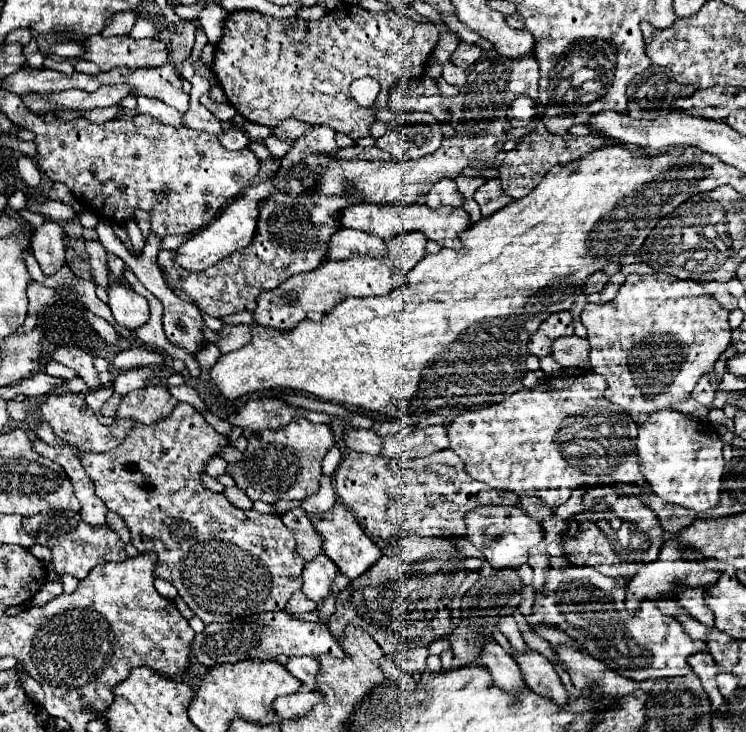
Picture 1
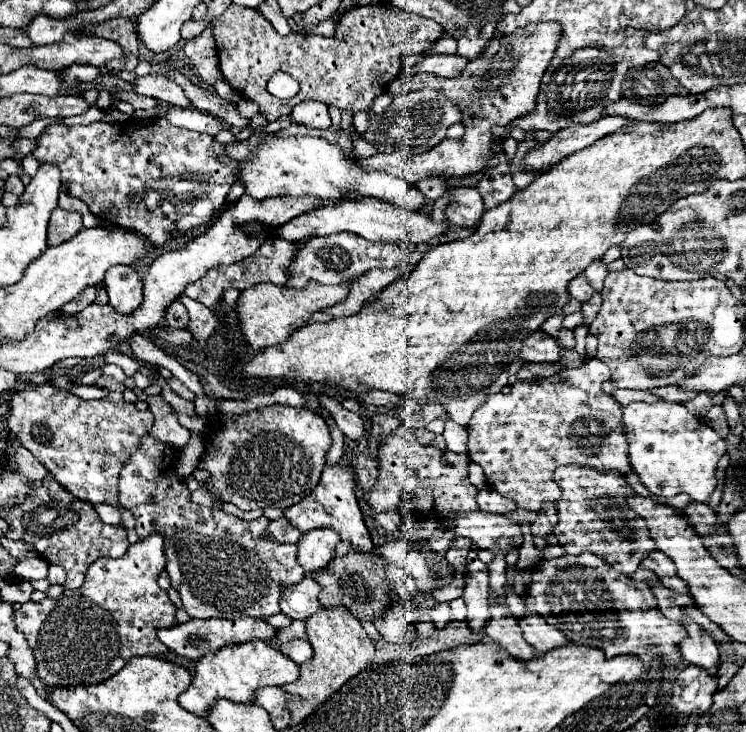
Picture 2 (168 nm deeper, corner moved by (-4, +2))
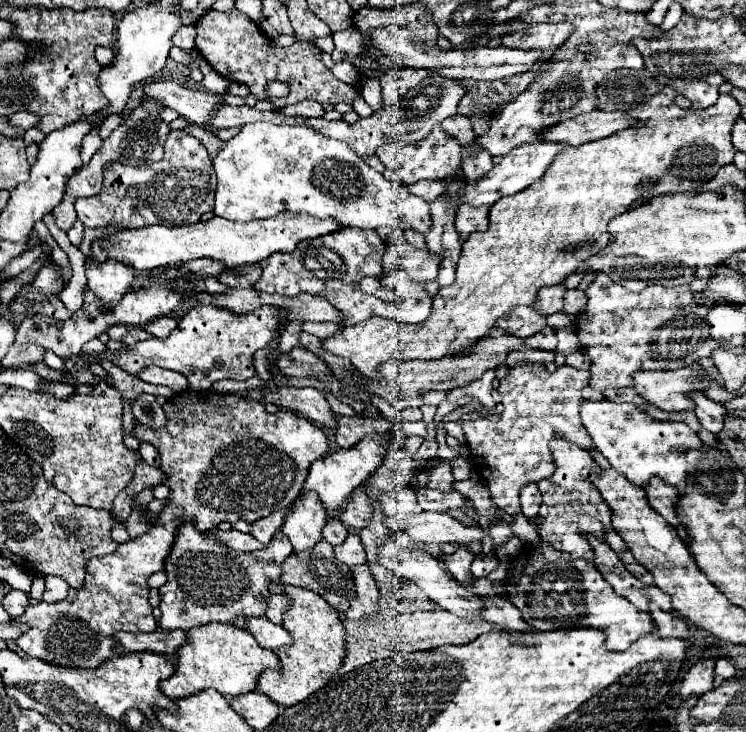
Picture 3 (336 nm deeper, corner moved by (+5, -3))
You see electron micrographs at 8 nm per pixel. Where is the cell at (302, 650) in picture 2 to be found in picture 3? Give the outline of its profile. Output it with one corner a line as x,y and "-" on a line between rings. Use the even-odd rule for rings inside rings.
266,616
246,618
246,626
248,626
248,632
260,642
260,646
270,648
270,650
274,650
274,652
276,652
280,646
292,644
290,634
288,634
282,626
270,622

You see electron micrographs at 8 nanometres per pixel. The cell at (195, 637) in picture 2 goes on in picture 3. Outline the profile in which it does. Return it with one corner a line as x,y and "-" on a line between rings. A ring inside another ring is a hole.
154,630
154,632
138,632
116,634
116,640
122,642
120,646
128,652
156,652
156,654
176,654
176,650
186,642
184,630

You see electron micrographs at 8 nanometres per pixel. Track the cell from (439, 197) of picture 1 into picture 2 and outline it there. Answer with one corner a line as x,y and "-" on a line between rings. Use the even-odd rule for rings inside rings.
455,187
451,191
451,205
445,209
445,215
453,225
475,227
483,215
483,199
475,187

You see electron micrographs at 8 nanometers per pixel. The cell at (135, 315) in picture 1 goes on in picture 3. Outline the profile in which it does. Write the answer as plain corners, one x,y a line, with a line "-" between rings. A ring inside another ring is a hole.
90,254
86,256
86,278
88,288
102,298
104,302
118,302
134,282
134,270
128,264
122,264
120,260
108,258
104,262
90,260

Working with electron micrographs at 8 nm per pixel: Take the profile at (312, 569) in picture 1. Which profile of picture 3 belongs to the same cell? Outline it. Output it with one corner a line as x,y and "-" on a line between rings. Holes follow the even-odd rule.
302,490
300,498
296,498
296,504
292,504
292,510
284,518
282,532
292,542
294,552
300,552
312,548
316,542
322,540
324,524
326,524
326,510
320,498
316,498
312,490
308,490
308,494
304,494

